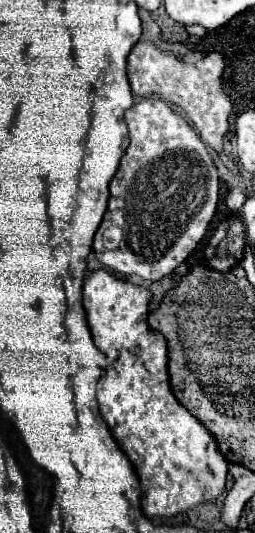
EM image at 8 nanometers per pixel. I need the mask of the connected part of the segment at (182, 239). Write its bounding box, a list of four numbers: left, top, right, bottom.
[94,97,220,281]

